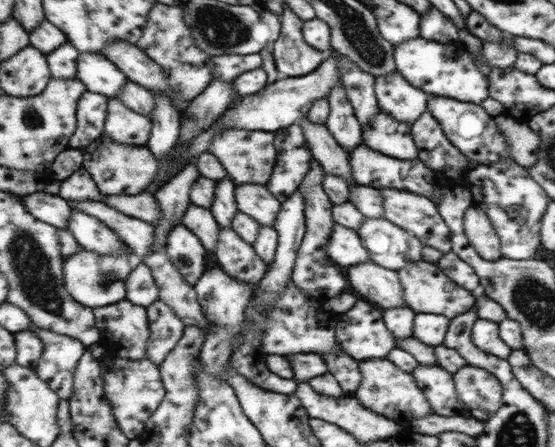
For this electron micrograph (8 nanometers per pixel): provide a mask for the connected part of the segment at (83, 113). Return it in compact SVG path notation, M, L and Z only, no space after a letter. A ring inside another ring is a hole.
M86 91L80 96L75 111L74 135L70 137L70 143L68 143L70 148L82 150L102 135L109 99L108 96L90 91Z

